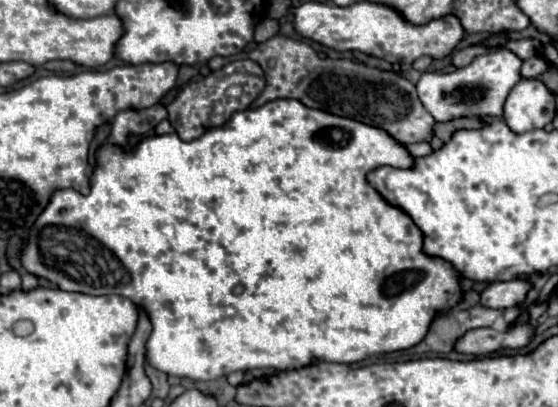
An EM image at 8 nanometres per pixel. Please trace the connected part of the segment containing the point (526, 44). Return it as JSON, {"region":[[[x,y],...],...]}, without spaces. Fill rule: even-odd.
{"region":[[[520,39],[520,41],[510,41],[504,47],[510,47],[510,51],[514,51],[520,59],[530,59],[530,57],[538,55],[540,45],[542,43],[538,39]]]}

